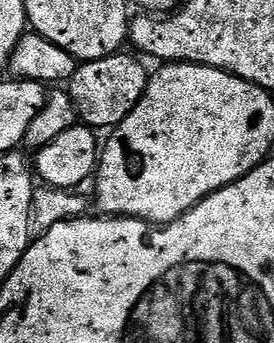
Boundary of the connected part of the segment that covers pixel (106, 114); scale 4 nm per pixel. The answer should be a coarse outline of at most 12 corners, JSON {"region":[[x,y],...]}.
{"region":[[127,54],[79,63],[68,93],[87,128],[113,130],[151,73]]}

